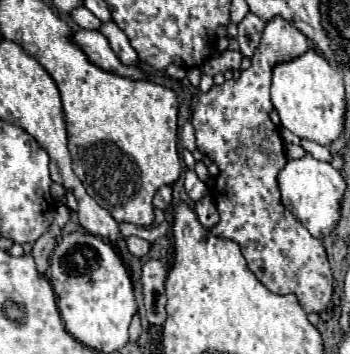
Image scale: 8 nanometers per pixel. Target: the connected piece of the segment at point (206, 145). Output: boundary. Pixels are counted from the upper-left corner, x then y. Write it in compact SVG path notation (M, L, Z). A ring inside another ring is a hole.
M274 18L266 24L262 32L260 46L254 50L252 64L248 70L242 70L238 80L226 80L222 86L212 86L210 92L200 94L200 100L192 112L192 126L196 130L196 144L202 154L206 154L218 168L220 174L214 180L214 204L220 214L220 222L210 230L218 238L228 238L240 244L242 254L250 266L250 270L256 274L256 278L272 292L276 294L296 294L300 306L306 314L310 312L324 312L326 306L332 300L332 268L326 256L326 250L322 246L322 240L314 238L294 216L284 208L280 202L280 188L278 188L278 172L286 166L286 150L284 142L280 138L280 132L276 124L270 118L270 112L274 110L270 102L270 80L272 70L278 60L294 60L294 56L302 56L302 52L310 50L308 38L294 28L290 22L282 18Z

